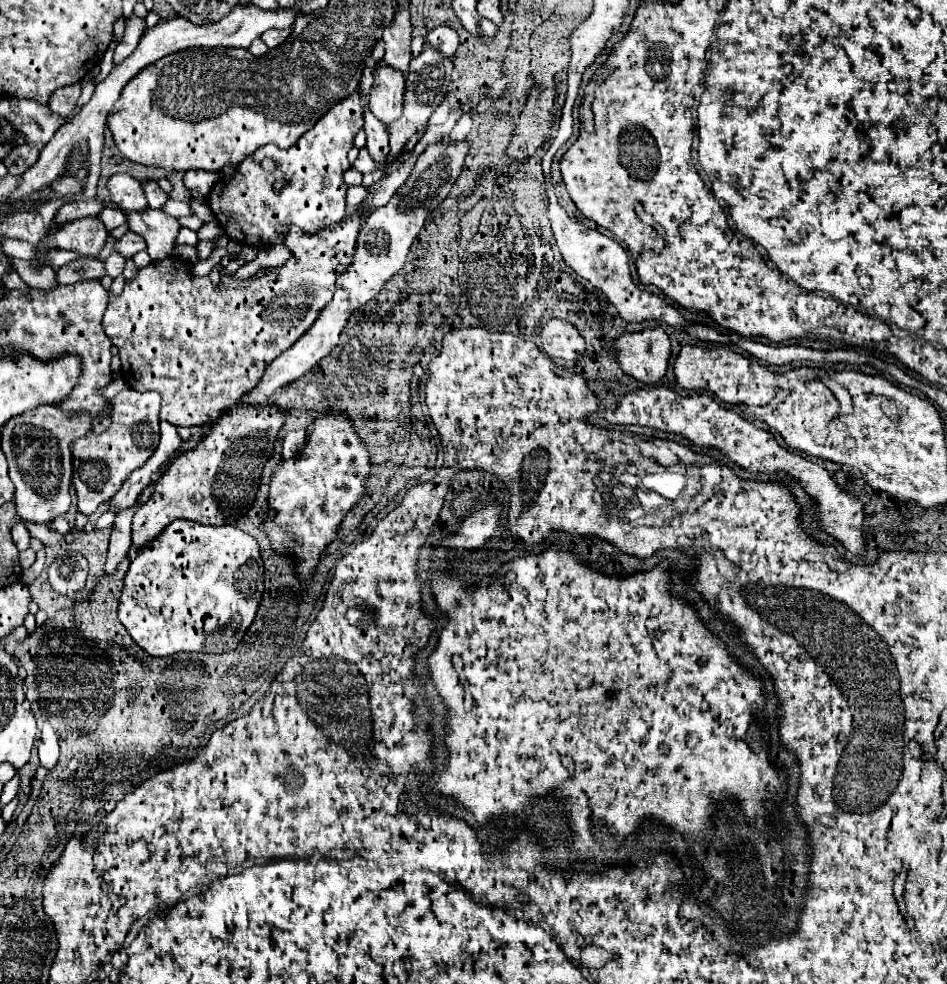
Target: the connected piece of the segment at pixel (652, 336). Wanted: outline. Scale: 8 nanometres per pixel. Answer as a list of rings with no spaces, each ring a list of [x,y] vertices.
[[[661,327],[619,335],[613,349],[621,371],[641,383],[661,381],[671,357],[671,341]]]

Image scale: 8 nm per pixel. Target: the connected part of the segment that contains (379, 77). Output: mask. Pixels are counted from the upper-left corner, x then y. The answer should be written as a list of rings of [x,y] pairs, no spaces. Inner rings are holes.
[[[383,65],[375,71],[375,83],[369,91],[369,109],[385,125],[397,121],[403,113],[405,77]]]

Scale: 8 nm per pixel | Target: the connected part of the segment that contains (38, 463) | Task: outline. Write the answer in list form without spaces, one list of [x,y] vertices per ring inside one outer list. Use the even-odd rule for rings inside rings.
[[[45,405],[25,411],[1,431],[1,449],[9,463],[9,477],[15,485],[15,507],[23,523],[45,523],[49,525],[57,515],[67,513],[71,505],[71,473],[73,459],[69,443],[89,431],[87,415],[67,415],[59,407]]]

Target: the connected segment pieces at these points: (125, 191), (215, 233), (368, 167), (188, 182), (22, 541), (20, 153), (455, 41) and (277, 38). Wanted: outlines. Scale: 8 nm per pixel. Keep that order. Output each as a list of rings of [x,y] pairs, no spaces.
[[[113,175],[107,185],[113,201],[127,213],[131,211],[145,211],[147,199],[143,195],[143,187],[131,175]]]
[[[211,221],[211,223],[207,223],[203,229],[199,229],[199,239],[215,239],[215,237],[219,237],[223,233],[223,227],[219,225],[219,223],[215,223],[215,221]]]
[[[361,149],[361,151],[359,151],[359,157],[357,157],[357,161],[353,163],[353,167],[355,167],[357,171],[361,171],[361,173],[369,173],[369,171],[379,169],[379,167],[373,163],[371,155],[367,153],[367,149]]]
[[[195,169],[195,171],[187,171],[185,173],[185,187],[187,189],[197,189],[201,195],[207,195],[213,187],[213,183],[219,179],[221,175],[219,173],[213,173],[213,171],[201,171],[201,169]]]
[[[21,521],[13,525],[13,529],[11,529],[11,537],[13,537],[13,543],[17,545],[19,551],[25,551],[25,549],[29,547],[29,539],[31,539],[31,535],[29,535],[27,527],[25,527]]]
[[[31,143],[19,145],[15,147],[7,157],[5,157],[5,167],[9,169],[11,175],[23,175],[23,171],[27,171],[39,157],[39,149]]]
[[[435,27],[433,31],[429,31],[427,35],[427,45],[431,47],[441,47],[443,55],[451,57],[457,47],[459,47],[459,35],[455,29],[451,27]]]
[[[269,29],[269,31],[265,31],[263,35],[261,35],[261,39],[265,41],[265,45],[269,47],[269,49],[275,49],[277,45],[281,45],[287,37],[289,37],[289,29]]]

